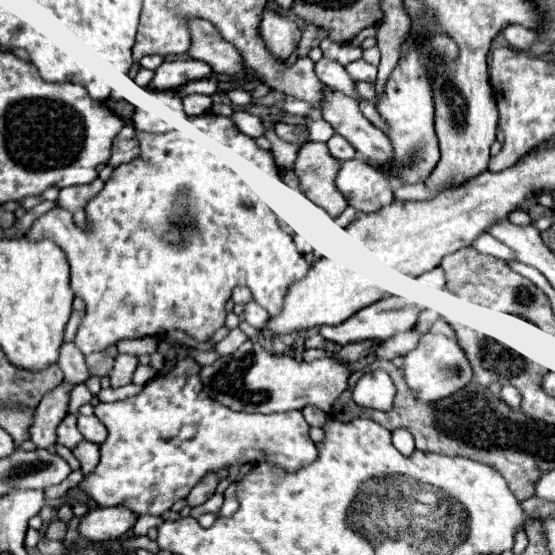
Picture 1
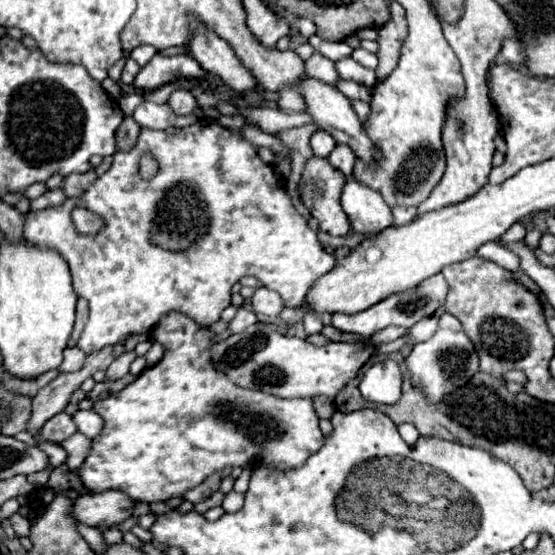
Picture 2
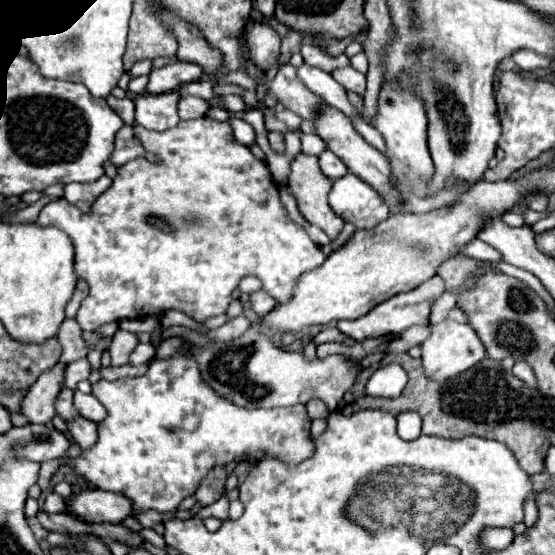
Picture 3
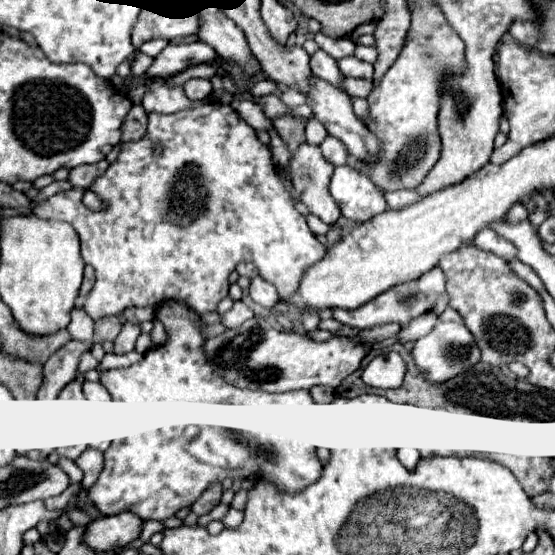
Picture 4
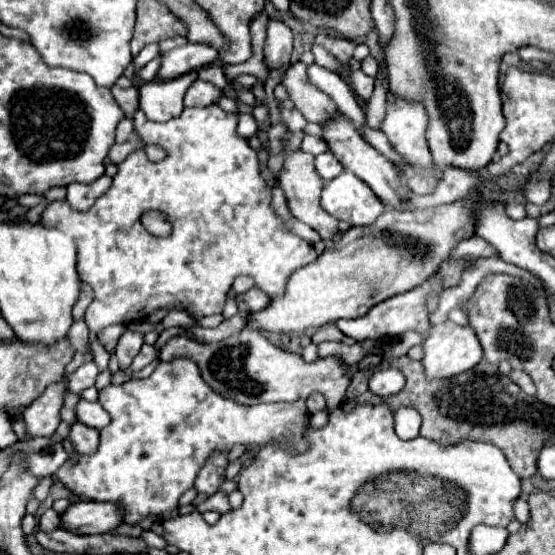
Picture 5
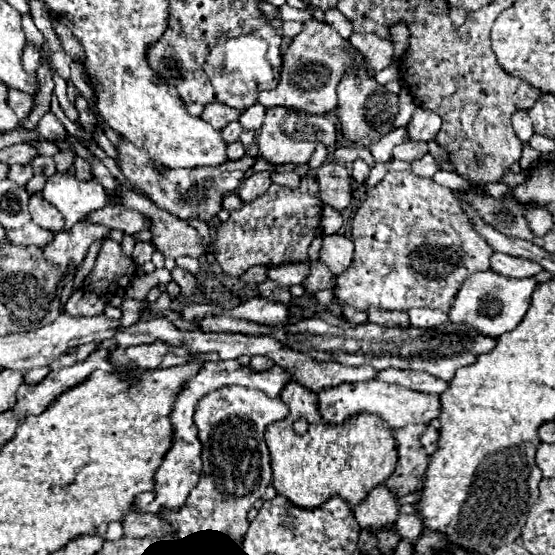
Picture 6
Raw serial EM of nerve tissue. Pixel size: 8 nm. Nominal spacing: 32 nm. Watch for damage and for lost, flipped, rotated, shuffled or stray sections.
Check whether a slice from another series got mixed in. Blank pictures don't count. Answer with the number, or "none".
6

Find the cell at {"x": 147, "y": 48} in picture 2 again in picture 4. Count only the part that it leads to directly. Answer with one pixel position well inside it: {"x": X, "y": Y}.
{"x": 152, "y": 48}

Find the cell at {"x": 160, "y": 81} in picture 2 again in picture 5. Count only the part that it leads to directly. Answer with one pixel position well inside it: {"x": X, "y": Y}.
{"x": 176, "y": 63}

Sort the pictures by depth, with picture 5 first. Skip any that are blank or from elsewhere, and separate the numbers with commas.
5, 3, 1, 4, 2

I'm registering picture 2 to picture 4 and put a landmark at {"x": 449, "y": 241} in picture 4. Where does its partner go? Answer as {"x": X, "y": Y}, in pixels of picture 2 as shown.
{"x": 450, "y": 252}

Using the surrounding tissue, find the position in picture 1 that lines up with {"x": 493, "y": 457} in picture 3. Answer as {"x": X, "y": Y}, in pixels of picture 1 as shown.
{"x": 482, "y": 481}

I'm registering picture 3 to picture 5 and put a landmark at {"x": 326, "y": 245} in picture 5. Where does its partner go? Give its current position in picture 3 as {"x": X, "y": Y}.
{"x": 332, "y": 246}

